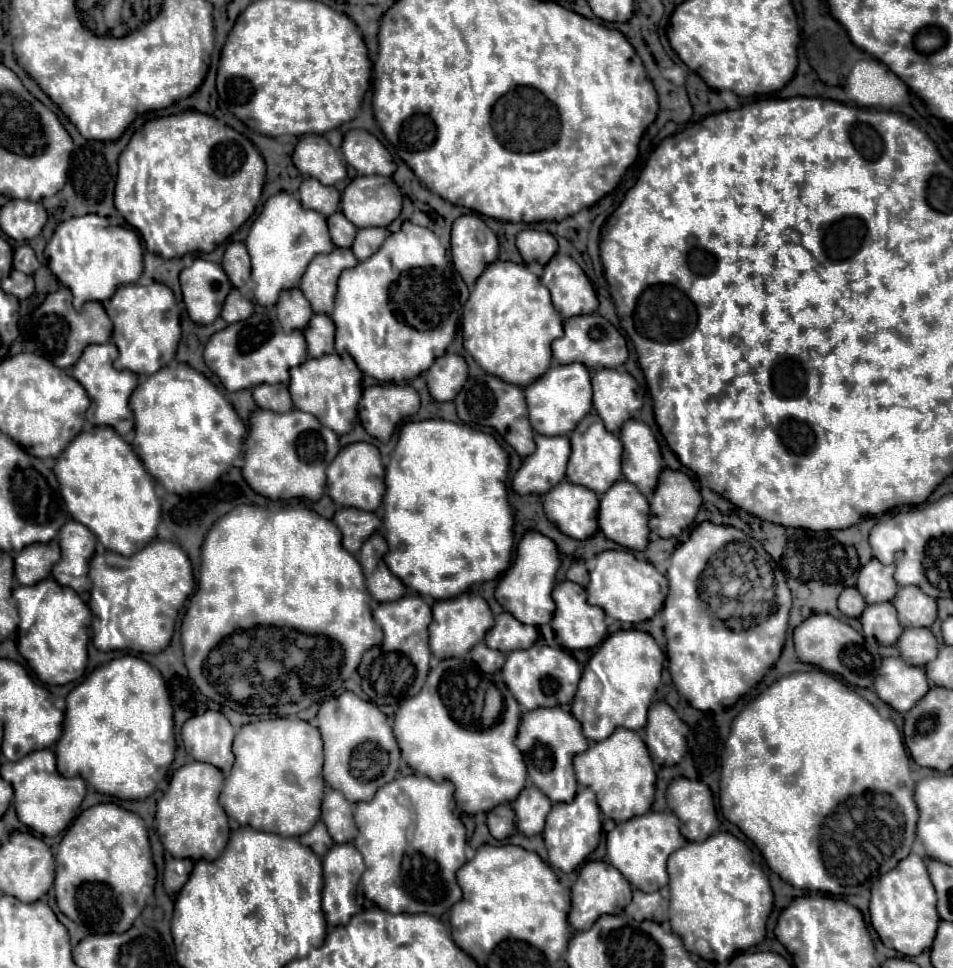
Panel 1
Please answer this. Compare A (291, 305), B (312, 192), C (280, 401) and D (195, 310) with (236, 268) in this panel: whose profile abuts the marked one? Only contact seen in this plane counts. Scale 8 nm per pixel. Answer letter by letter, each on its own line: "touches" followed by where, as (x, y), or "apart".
A: apart
B: apart
C: apart
D: touches (227, 275)

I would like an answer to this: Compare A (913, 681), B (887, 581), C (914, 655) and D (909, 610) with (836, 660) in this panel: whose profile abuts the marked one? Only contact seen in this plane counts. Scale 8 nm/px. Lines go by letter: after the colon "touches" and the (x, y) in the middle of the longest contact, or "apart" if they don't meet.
A: touches (875, 679)
B: apart
C: apart
D: apart

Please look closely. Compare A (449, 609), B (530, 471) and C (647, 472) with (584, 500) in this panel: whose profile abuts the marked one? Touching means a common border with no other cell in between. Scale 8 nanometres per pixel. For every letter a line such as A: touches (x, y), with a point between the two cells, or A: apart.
A: apart
B: touches (553, 486)
C: apart

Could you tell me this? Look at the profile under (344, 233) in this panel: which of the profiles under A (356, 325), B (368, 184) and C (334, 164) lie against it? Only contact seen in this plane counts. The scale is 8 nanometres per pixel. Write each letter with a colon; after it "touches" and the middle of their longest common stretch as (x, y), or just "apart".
A: apart
B: touches (347, 219)
C: apart

